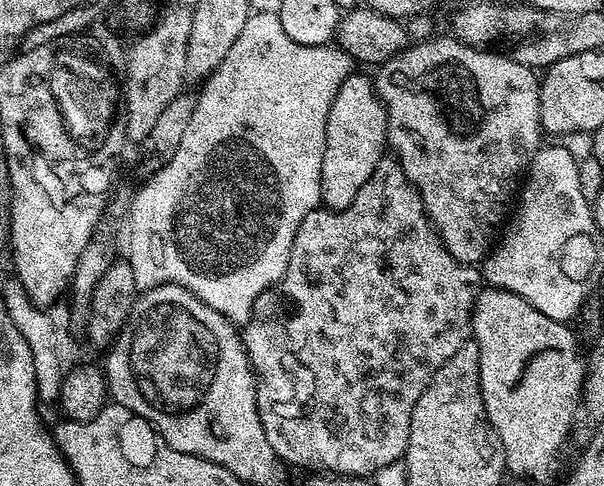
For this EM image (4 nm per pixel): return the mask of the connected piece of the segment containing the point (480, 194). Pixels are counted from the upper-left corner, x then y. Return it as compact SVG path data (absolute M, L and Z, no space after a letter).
M437 35L407 47L403 52L397 53L384 63L380 64L374 72L376 92L384 104L388 115L388 142L387 147L394 151L395 159L400 161L406 178L418 190L418 194L424 203L424 212L432 222L433 228L440 234L440 240L463 264L479 265L487 260L488 253L492 251L510 216L510 209L514 204L514 197L518 192L518 185L522 177L527 173L528 163L534 158L534 154L542 146L542 129L540 127L540 80L537 73L531 68L522 66L513 60L511 55L500 53L500 50L488 48L475 48L473 44L463 44L462 41L451 35Z

